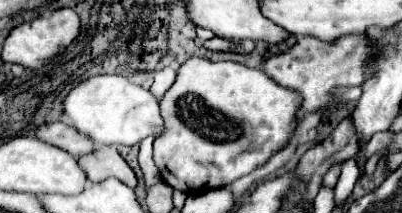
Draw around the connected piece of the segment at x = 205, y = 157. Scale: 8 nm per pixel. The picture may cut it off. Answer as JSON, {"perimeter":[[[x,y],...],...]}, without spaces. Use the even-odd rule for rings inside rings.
{"perimeter":[[[191,57],[179,67],[177,81],[163,95],[161,107],[167,131],[153,143],[155,165],[167,185],[193,195],[233,183],[287,147],[299,121],[301,95],[277,85],[261,69]],[[243,153],[253,153],[249,163],[233,163]]]}

